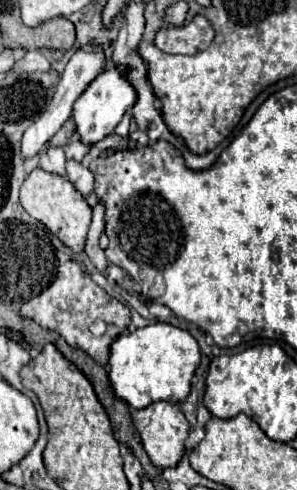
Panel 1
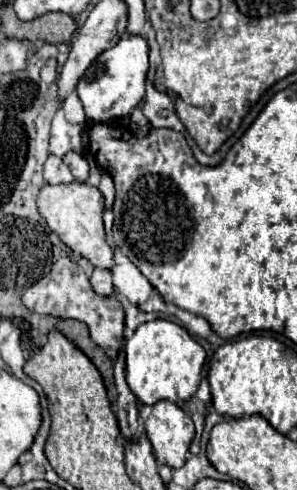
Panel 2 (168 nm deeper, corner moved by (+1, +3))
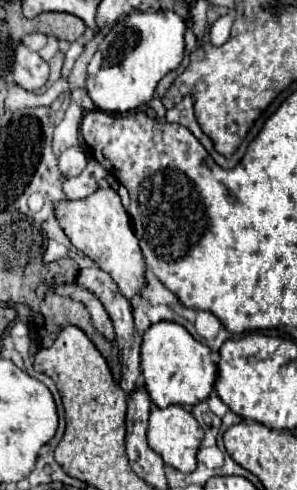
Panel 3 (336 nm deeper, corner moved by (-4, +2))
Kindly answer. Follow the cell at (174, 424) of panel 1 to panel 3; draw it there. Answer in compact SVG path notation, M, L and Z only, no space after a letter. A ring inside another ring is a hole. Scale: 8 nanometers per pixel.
M153 404L151 406L149 428L147 428L147 440L149 440L149 446L165 460L167 466L173 466L173 468L177 468L181 472L193 472L195 466L197 466L195 454L197 454L199 444L203 440L203 430L199 428L193 414L187 412L183 406L157 408Z

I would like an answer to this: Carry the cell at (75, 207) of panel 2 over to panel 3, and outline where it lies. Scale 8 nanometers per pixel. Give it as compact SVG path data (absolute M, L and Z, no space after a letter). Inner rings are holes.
M97 188L93 194L89 194L89 198L61 200L55 204L55 216L69 242L87 254L101 270L109 272L109 276L119 286L119 292L127 300L135 298L137 290L145 282L145 262L129 216L121 206L119 194L113 188Z

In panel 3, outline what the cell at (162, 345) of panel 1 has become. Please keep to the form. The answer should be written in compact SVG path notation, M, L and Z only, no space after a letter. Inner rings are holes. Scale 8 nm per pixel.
M157 322L149 326L143 334L141 344L141 368L145 390L153 404L167 408L171 404L197 404L209 398L217 378L217 366L209 358L211 350L197 342L181 324L177 322Z

